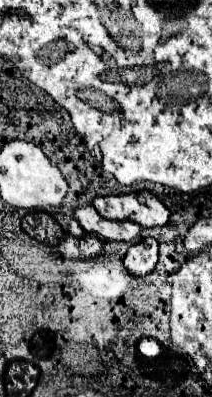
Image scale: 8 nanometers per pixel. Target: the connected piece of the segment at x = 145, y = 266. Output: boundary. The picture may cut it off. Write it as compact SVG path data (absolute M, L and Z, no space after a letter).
M145 237L143 241L131 245L125 255L125 267L139 277L151 273L155 263L157 263L157 241L153 237Z

